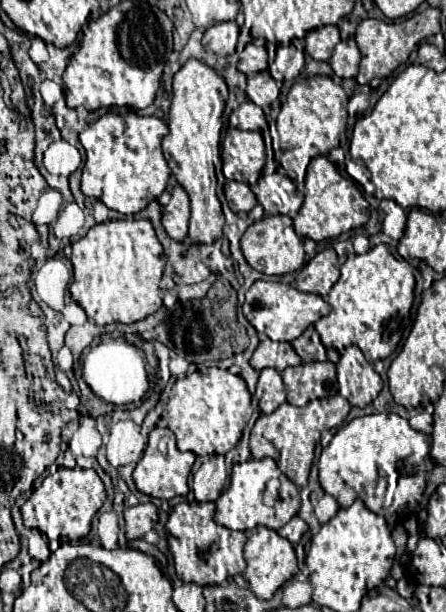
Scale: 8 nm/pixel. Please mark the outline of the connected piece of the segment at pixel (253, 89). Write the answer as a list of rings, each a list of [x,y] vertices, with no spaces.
[[[268,70],[248,74],[246,95],[256,106],[272,104],[278,98],[278,94],[280,94],[280,90]]]

